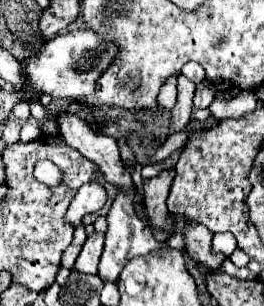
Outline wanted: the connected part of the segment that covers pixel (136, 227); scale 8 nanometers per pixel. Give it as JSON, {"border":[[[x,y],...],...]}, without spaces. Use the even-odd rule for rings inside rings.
{"border":[[[119,190],[115,200],[113,200],[113,206],[107,214],[107,232],[105,232],[105,248],[103,248],[103,254],[101,254],[101,262],[99,262],[99,276],[103,282],[117,282],[119,274],[121,274],[121,268],[131,260],[131,258],[137,258],[137,256],[145,256],[149,254],[151,250],[162,249],[165,247],[172,247],[173,249],[185,250],[185,243],[183,235],[176,234],[168,242],[159,242],[155,240],[151,228],[141,220],[137,218],[135,214],[135,208],[133,208],[133,190]]]}

